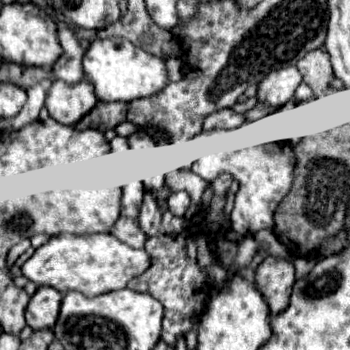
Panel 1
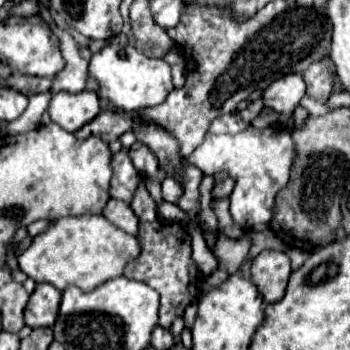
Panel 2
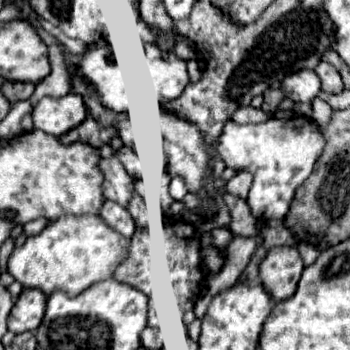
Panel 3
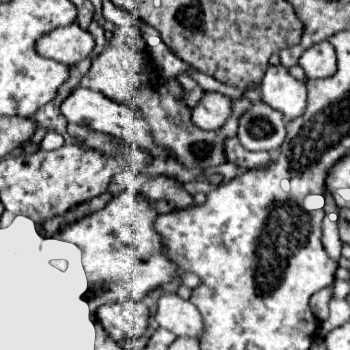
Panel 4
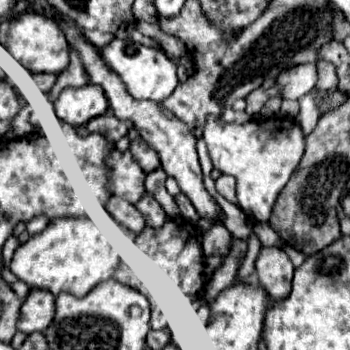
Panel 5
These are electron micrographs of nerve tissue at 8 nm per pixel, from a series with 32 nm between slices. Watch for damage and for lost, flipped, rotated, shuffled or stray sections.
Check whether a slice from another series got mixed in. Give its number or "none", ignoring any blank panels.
4

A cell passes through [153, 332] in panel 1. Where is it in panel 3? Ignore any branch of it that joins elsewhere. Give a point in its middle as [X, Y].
[97, 330]

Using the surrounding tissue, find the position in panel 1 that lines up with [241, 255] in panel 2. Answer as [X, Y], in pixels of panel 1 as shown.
[244, 263]

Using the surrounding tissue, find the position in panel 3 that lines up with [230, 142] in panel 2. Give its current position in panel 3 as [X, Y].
[253, 135]

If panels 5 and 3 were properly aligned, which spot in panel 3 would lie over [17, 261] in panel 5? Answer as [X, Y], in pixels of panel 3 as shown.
[13, 260]

